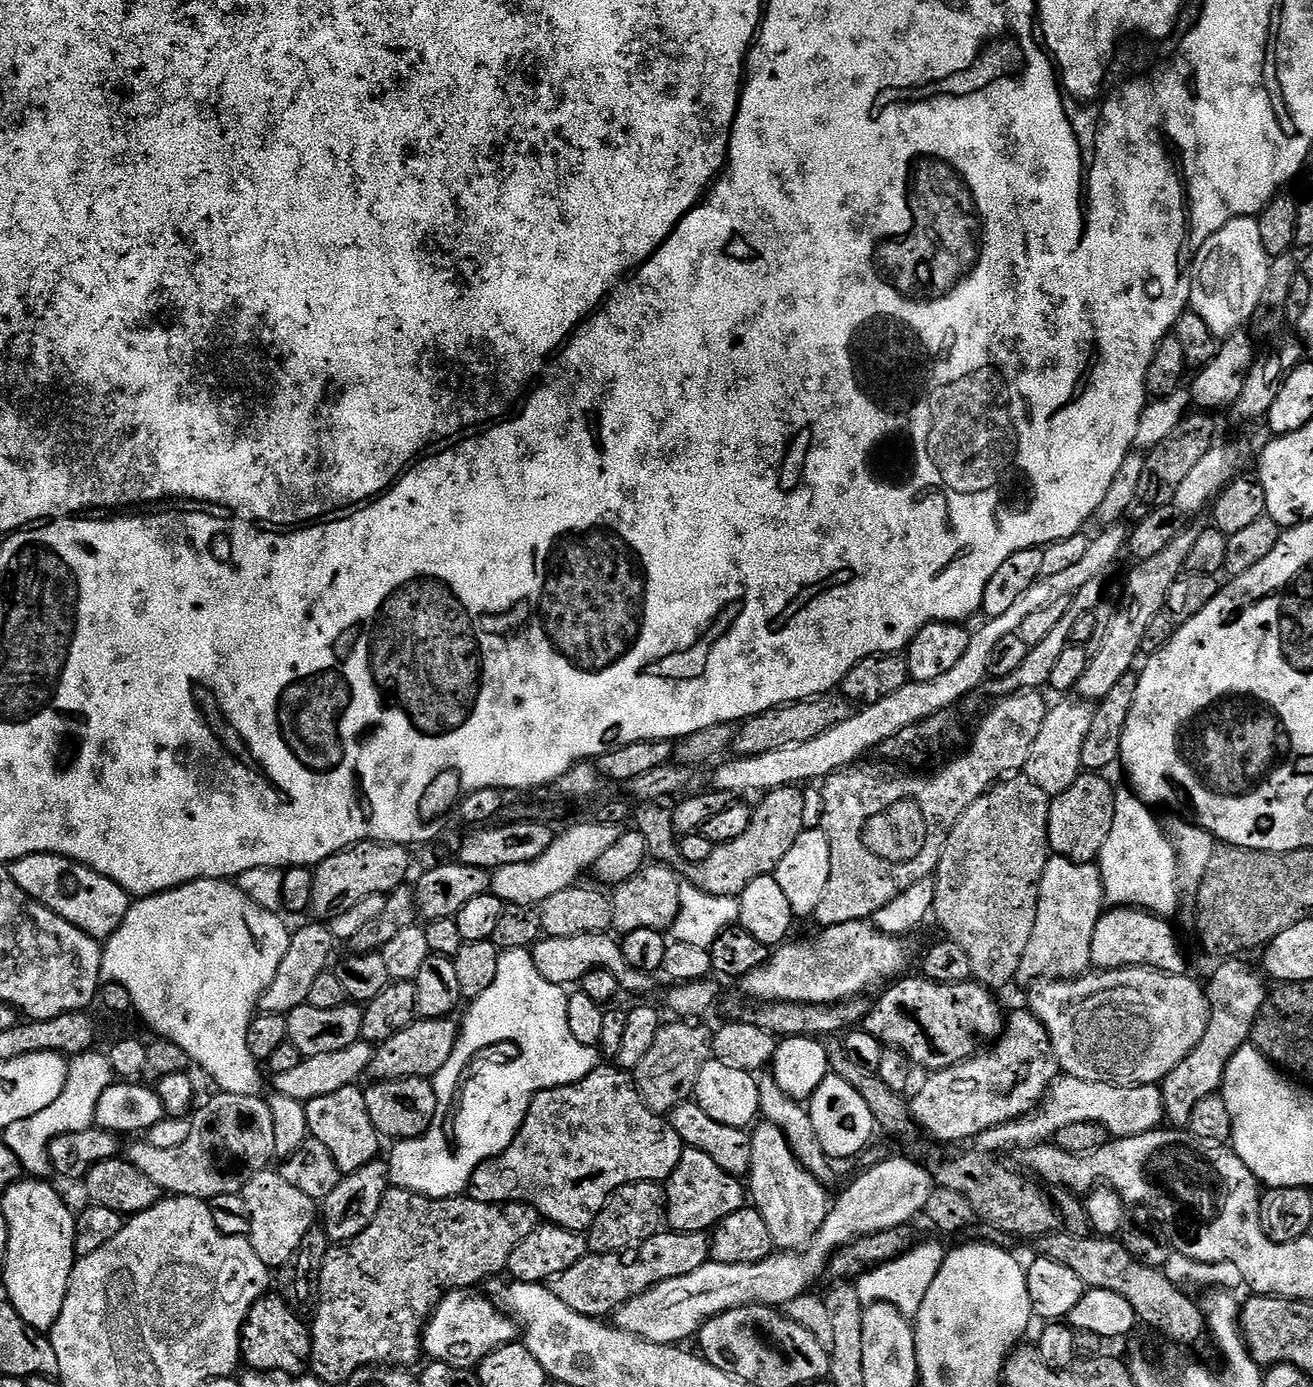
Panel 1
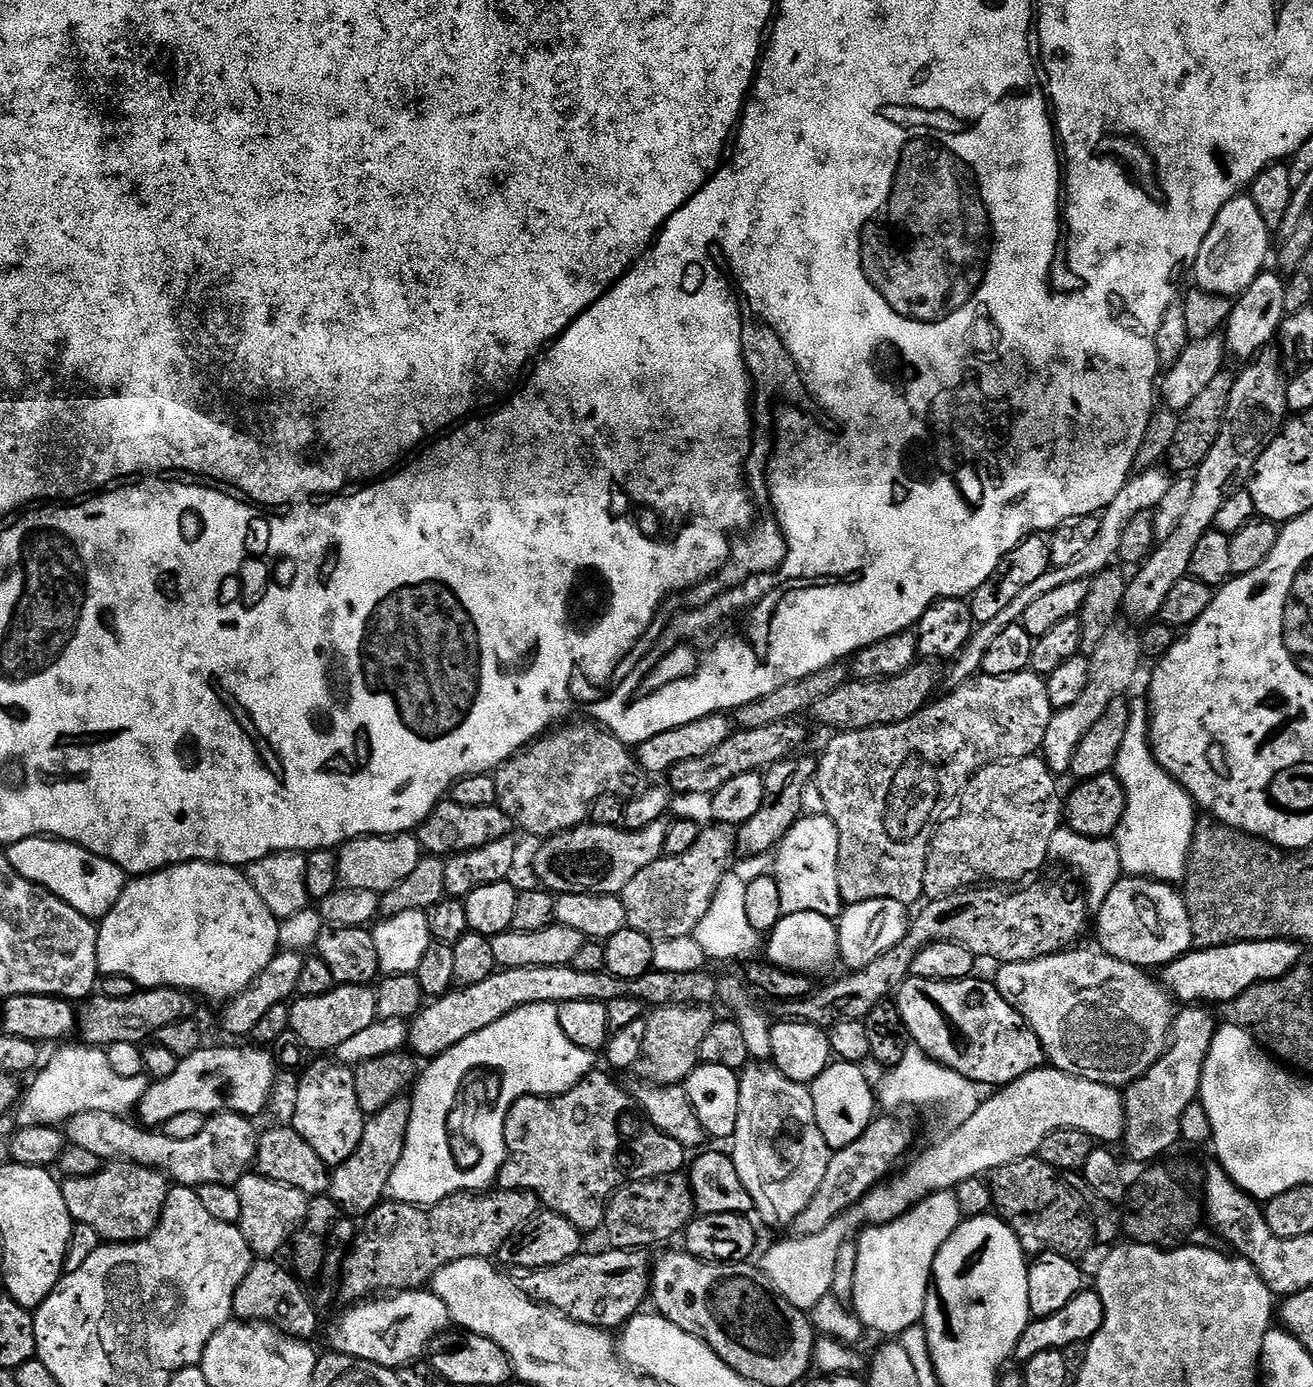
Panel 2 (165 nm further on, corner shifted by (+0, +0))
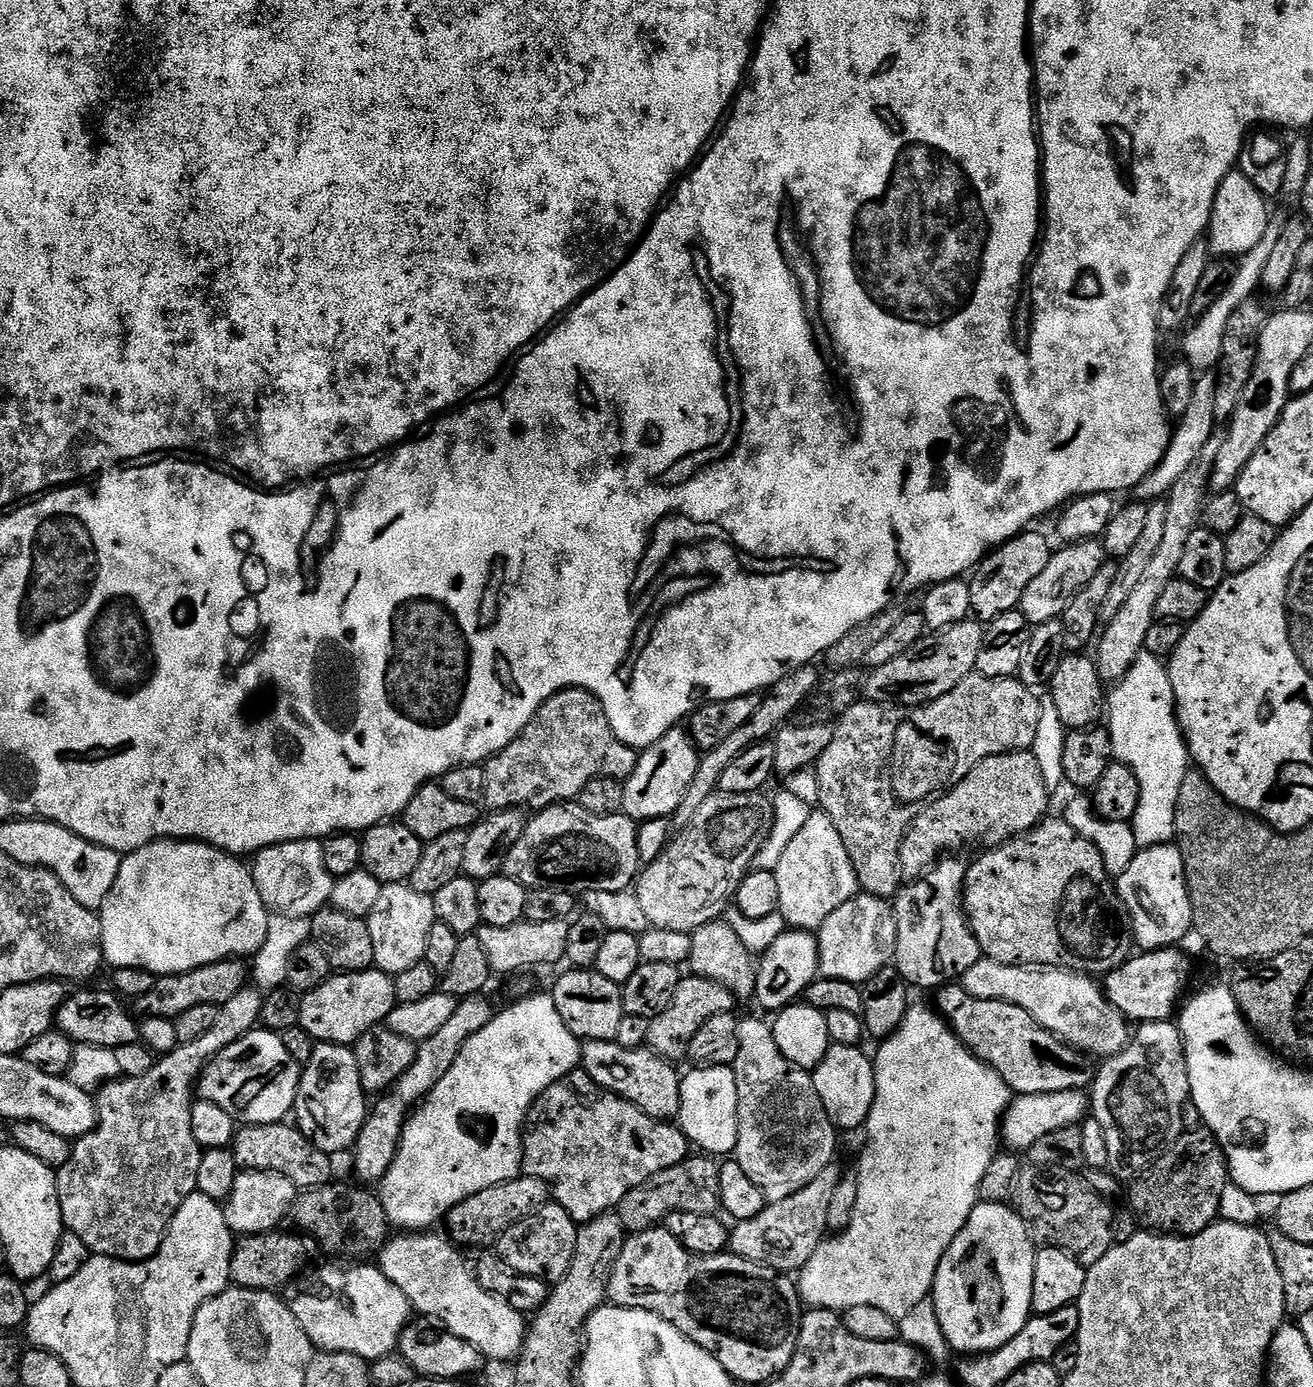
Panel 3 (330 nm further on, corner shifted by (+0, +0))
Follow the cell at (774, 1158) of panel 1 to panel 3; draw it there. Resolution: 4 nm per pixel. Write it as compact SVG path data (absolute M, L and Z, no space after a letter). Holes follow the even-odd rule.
M752 1016L749 1020L746 1020L746 1018L740 1020L738 1026L738 1058L734 1065L734 1071L738 1082L738 1142L734 1153L735 1162L738 1166L742 1166L742 1170L746 1170L750 1182L754 1182L754 1186L758 1186L758 1190L762 1190L765 1201L771 1202L790 1198L790 1194L798 1194L798 1190L802 1190L802 1186L814 1182L814 1178L818 1178L818 1174L822 1174L822 1170L826 1170L826 1166L830 1166L837 1159L836 1135L838 1135L838 1129L826 1114L826 1106L822 1106L822 1098L818 1098L818 1090L814 1090L812 1072L807 1068L794 1066L794 1062L790 1062L790 1058L786 1058L782 1054L782 1050L778 1050L778 1042L774 1042L772 1025L767 1019L764 1021Z

